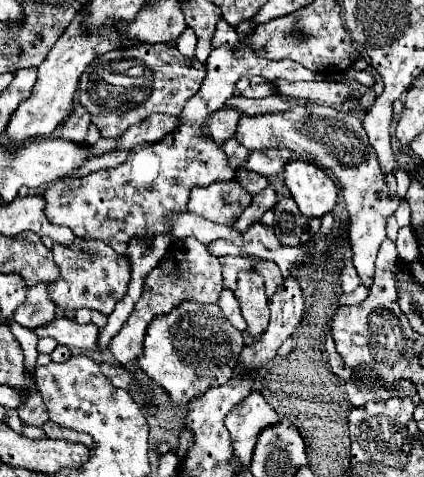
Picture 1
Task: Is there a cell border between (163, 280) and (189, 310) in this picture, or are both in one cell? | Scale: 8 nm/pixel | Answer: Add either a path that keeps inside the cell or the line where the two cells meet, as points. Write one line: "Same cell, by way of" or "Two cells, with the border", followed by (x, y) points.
Two cells, with the border (143, 340), (149, 323), (155, 317), (169, 313), (180, 302), (194, 299), (202, 304), (217, 304)

